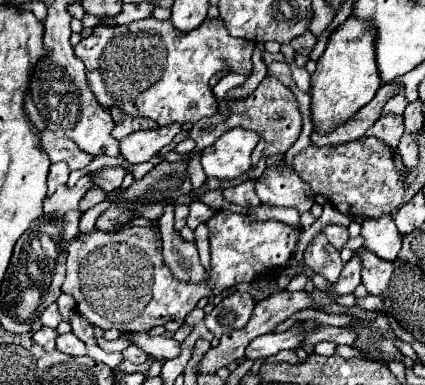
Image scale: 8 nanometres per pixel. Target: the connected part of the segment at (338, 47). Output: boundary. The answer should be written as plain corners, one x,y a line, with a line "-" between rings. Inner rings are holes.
350,16
338,30
330,34
328,46
318,60
310,84
310,116
314,132
330,134
338,126
346,124
346,120
354,118
354,114
364,108
382,86
378,68
374,68
374,28

